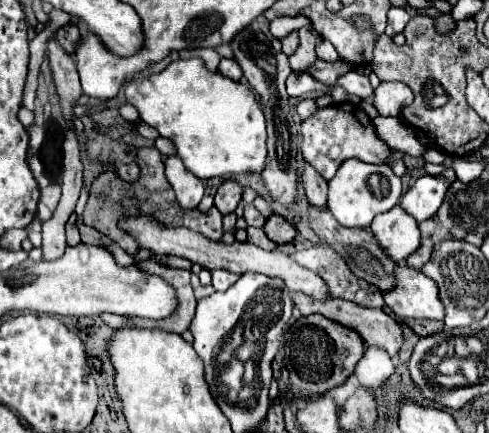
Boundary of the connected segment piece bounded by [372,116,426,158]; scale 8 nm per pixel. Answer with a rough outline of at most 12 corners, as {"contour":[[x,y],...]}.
{"contour":[[400,116],[372,120],[378,138],[392,150],[422,156],[426,146]]}

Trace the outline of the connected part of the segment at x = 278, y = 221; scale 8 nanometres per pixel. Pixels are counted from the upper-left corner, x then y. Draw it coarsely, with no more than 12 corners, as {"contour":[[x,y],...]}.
{"contour":[[282,216],[266,218],[264,232],[276,244],[292,242],[294,230]]}

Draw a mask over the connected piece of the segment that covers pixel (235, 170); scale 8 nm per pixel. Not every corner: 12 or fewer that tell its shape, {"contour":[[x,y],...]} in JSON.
{"contour":[[204,60],[126,82],[198,178],[260,174],[266,118]]}

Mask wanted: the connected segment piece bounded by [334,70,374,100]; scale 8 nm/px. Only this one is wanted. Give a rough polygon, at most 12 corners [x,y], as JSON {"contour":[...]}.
{"contour":[[352,70],[334,82],[348,94],[370,100],[374,88],[368,78]]}

